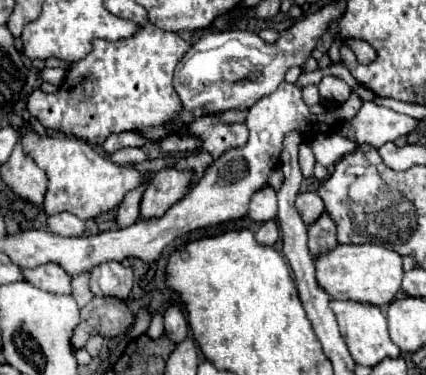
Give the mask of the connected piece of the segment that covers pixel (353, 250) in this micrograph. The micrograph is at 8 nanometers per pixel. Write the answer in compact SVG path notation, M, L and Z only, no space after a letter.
M338 245L316 257L316 277L332 299L350 299L368 305L388 305L400 291L404 269L402 255L382 245Z

